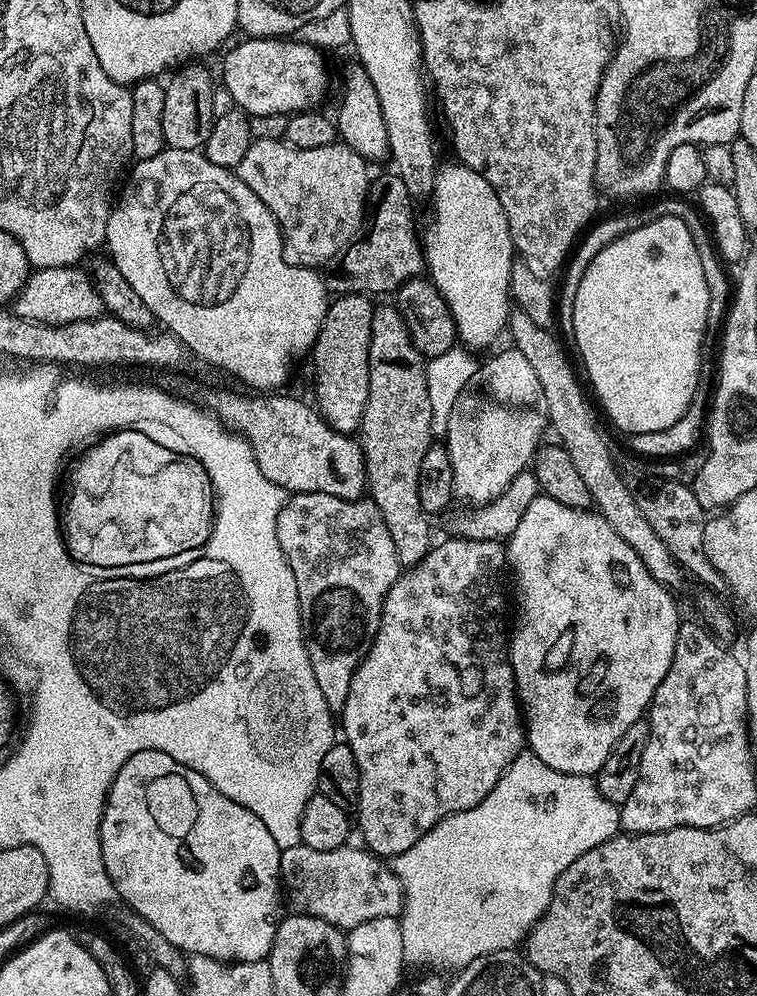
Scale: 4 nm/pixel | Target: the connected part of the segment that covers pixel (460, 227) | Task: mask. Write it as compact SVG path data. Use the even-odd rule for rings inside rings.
M459 162L441 163L436 170L436 184L432 187L432 221L422 228L424 262L427 275L442 298L450 306L450 314L456 323L459 343L465 349L488 348L500 335L505 335L508 318L514 308L512 286L512 265L514 249L510 226L498 202L498 194L482 174Z

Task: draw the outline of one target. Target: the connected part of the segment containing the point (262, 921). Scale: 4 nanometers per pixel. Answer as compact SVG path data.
M142 750L134 754L118 770L114 782L108 791L108 801L104 804L104 813L100 823L100 845L102 846L102 862L106 862L106 874L110 874L112 885L116 888L117 897L132 907L135 915L141 916L166 942L170 942L181 953L193 956L209 956L215 960L225 962L254 962L255 960L267 960L268 951L272 949L272 943L276 937L276 926L282 919L282 885L280 883L280 854L281 848L274 842L270 830L266 830L266 822L258 818L258 814L250 814L246 806L238 806L226 794L222 794L202 774L190 770L190 766L182 766L182 762L174 762L170 754L158 750Z

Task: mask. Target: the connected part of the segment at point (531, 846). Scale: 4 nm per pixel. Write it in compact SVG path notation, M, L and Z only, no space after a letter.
M531 750L520 752L518 758L514 758L514 762L510 762L510 766L502 774L502 778L498 778L494 790L490 790L490 794L486 794L486 798L482 798L482 802L478 802L478 806L444 817L425 836L418 838L418 842L414 842L414 846L410 846L410 850L391 857L390 867L401 882L404 891L404 908L398 919L402 930L405 965L417 964L420 968L437 968L440 972L449 971L448 973L451 973L453 970L465 968L470 962L474 962L474 958L482 958L486 954L512 950L523 945L528 938L528 932L538 922L538 918L542 918L552 897L554 882L558 882L562 870L566 870L566 866L570 866L570 862L582 858L582 854L586 854L586 850L594 850L594 846L606 842L620 831L619 807L610 803L606 798L602 798L602 794L598 794L598 786L593 777L562 774L558 770L554 770L554 766L546 766L546 762L542 762L542 758L535 756Z

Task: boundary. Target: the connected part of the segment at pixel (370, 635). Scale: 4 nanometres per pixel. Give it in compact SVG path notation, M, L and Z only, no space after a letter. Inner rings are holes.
M298 492L285 499L276 523L278 546L294 570L294 582L298 586L300 603L300 625L304 631L304 645L318 682L322 698L333 710L344 707L346 694L350 694L352 674L368 654L368 647L376 639L380 629L380 619L384 613L384 599L402 575L402 565L394 538L386 530L386 522L371 499L347 500L336 498L334 494L317 492Z

